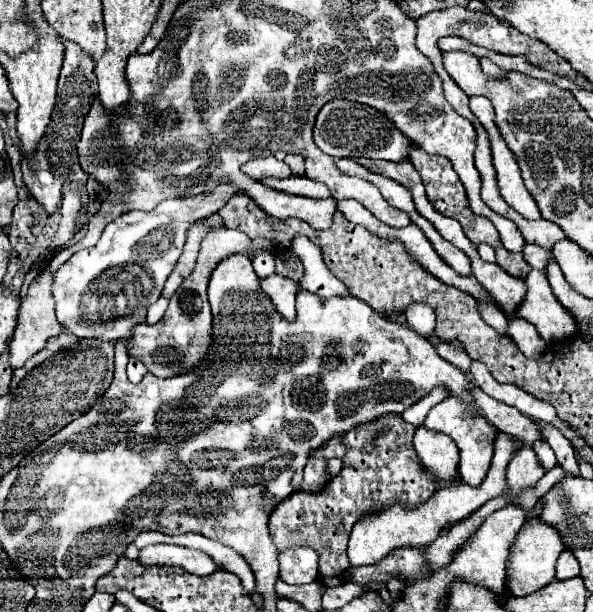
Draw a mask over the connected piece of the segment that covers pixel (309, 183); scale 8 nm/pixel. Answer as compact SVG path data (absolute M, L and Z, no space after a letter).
M294 175L286 177L286 179L266 177L266 179L262 179L262 183L266 187L272 187L272 189L278 189L278 191L284 191L284 193L296 193L296 195L302 195L302 197L316 197L316 199L330 197L328 187L324 187L322 183L316 183L308 177L294 177Z

